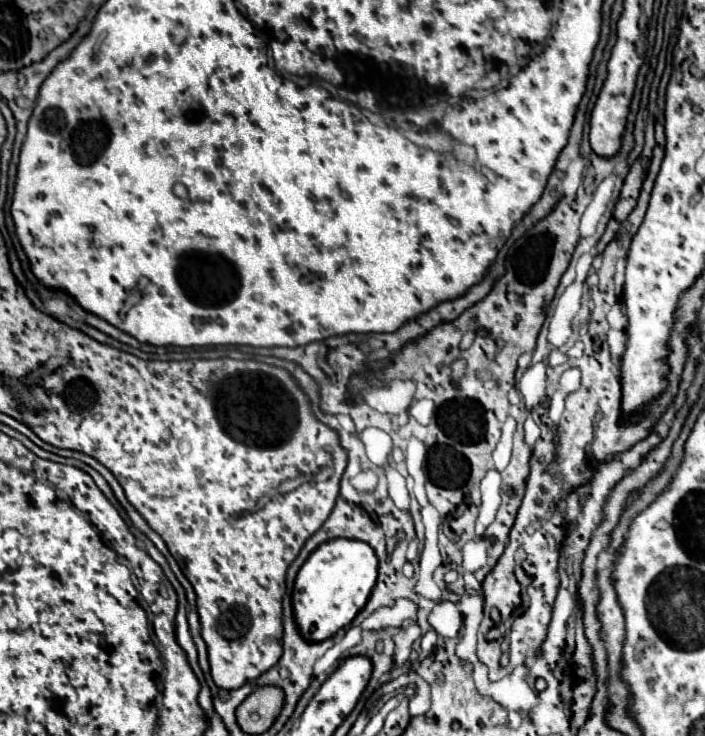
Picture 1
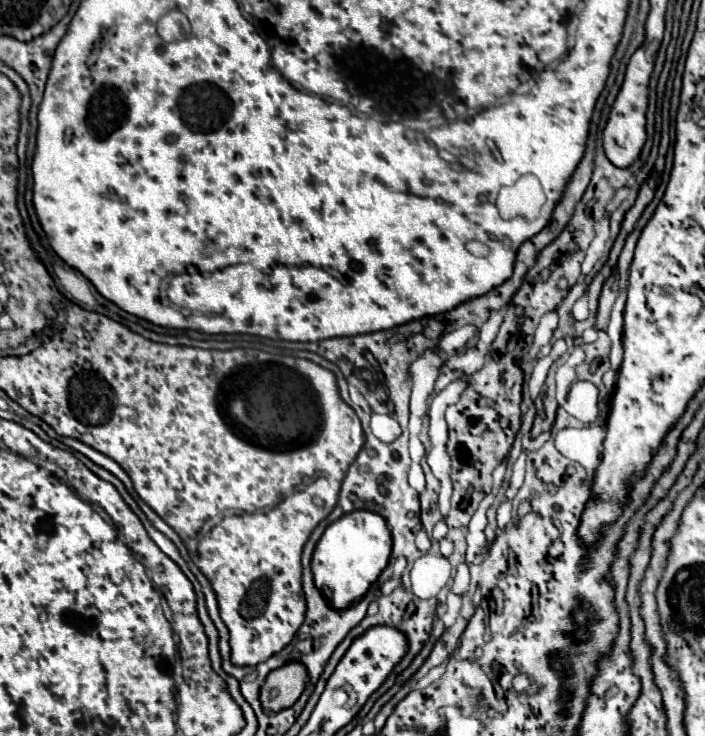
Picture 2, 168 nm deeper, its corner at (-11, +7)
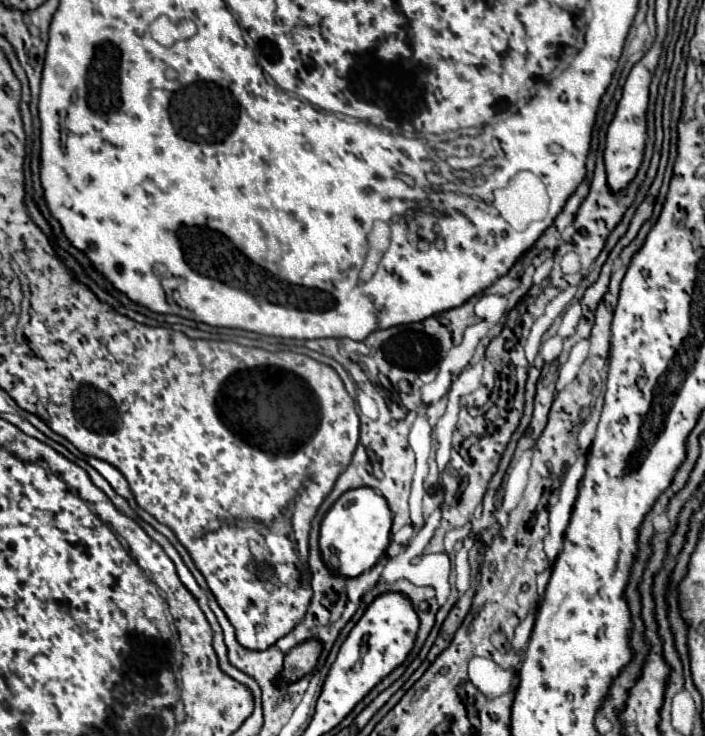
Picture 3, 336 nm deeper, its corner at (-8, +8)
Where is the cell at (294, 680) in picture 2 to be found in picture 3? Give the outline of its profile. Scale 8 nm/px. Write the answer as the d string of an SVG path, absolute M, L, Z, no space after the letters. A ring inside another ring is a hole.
M307 639L307 641L295 645L285 655L285 669L281 673L283 681L297 681L303 675L311 673L317 665L319 655L321 655L321 643L317 639Z

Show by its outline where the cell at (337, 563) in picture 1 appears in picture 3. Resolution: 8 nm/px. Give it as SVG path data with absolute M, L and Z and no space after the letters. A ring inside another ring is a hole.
M357 487L345 491L329 509L321 523L321 553L325 563L329 563L331 549L335 549L339 557L337 573L343 577L357 577L363 571L371 569L379 557L383 557L391 537L391 509L387 499L379 495L371 487Z

